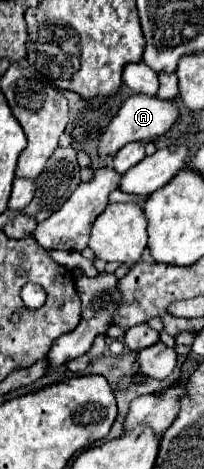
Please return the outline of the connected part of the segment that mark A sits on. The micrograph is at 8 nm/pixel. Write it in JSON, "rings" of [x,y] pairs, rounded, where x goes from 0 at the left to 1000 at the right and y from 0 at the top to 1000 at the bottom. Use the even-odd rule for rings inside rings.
{"rings":[[[647,203],[608,215],[598,232],[559,245],[559,258],[520,271],[520,284],[500,284],[500,301],[480,305],[480,330],[490,335],[549,335],[578,318],[598,318],[618,305],[647,301],[735,301],[794,284],[814,284],[843,262],[873,249],[873,232],[843,215],[794,215],[775,207],[735,203]]]}

